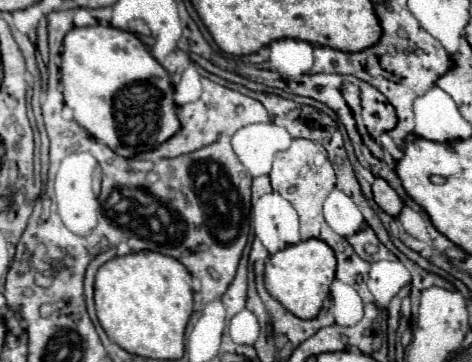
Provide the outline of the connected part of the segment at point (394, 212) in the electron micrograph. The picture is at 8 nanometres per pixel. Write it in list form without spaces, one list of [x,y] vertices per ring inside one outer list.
[[[376,178],[374,184],[372,184],[372,194],[374,194],[374,200],[376,204],[390,216],[398,216],[400,208],[402,208],[402,200],[400,196],[390,188],[390,184],[386,180],[380,180]]]

